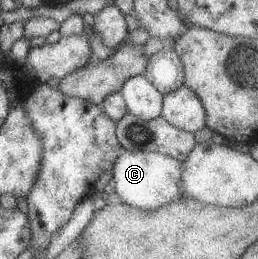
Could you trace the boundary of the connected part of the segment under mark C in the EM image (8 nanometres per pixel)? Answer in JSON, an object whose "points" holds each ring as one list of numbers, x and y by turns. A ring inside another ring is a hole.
{"points":[[153,151,125,152,112,162,114,192,121,202,141,210,155,210,182,196,182,162]]}

